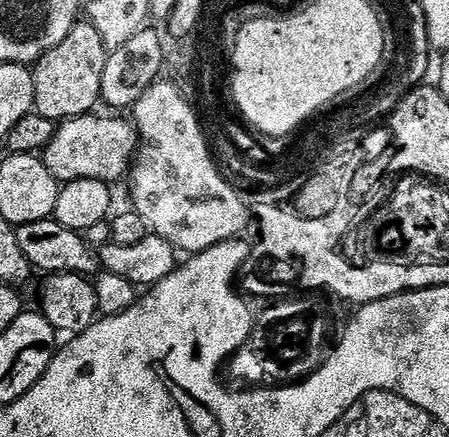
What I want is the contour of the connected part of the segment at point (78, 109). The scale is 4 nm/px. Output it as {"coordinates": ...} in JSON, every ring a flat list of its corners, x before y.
{"coordinates":[[77,22,47,54,35,61,31,69,34,78,34,108,46,118,63,122,75,116,87,116,93,111,95,104,101,103,103,71,110,49,104,44,102,34,91,22]]}

